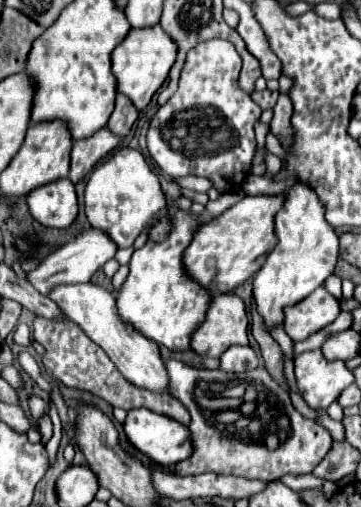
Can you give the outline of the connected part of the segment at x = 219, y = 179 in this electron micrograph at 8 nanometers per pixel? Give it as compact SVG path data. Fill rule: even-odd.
M219 39L205 41L187 53L179 77L179 89L163 107L159 107L147 131L147 149L151 143L149 153L165 173L169 173L171 177L185 177L185 175L209 177L213 181L213 187L219 189L221 193L235 191L241 187L245 175L251 169L251 159L255 155L253 125L261 115L261 107L253 103L251 97L237 87L239 69L241 57L229 41Z

